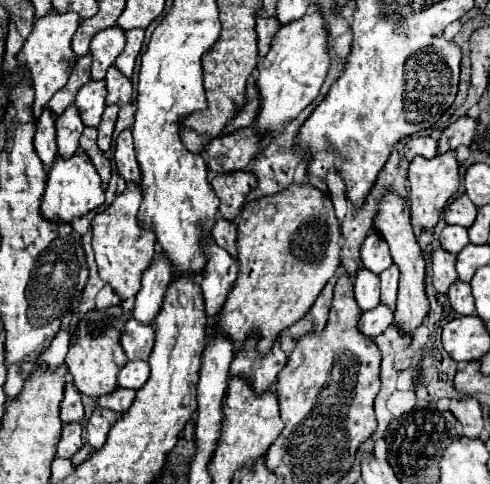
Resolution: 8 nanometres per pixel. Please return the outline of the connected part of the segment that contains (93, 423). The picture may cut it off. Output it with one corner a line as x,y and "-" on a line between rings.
97,406
87,422
87,442
99,450
105,444
107,432
111,430
111,426
117,422
119,414
113,414
113,410
105,410
101,406

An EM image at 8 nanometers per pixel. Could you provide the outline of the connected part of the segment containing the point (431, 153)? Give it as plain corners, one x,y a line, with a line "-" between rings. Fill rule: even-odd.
413,136
405,146
405,156
407,156
407,160
413,160
415,156
435,158
437,156
437,140
433,140
431,136

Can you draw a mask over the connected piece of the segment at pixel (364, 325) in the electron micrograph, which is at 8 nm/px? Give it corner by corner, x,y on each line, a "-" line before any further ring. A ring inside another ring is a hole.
379,304
373,310
363,312
359,318
359,330
369,338
383,334
391,324
393,324
393,310
389,310
385,304

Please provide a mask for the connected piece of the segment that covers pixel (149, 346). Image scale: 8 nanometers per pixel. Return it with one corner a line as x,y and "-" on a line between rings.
131,318
123,330
121,346
129,360
147,360
155,344
155,328

